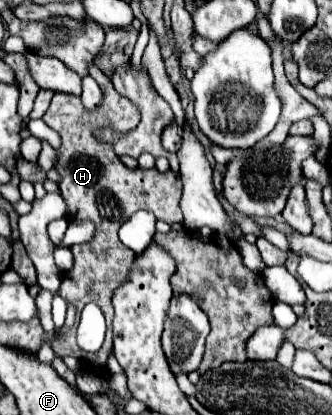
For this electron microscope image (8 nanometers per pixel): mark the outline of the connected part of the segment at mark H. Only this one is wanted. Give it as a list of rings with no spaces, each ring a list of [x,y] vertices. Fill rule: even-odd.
[[[95,64],[89,66],[88,73],[90,76],[96,76],[96,82],[104,91],[104,103],[100,105],[100,109],[86,111],[82,107],[80,97],[55,93],[52,97],[52,107],[46,111],[42,119],[48,123],[48,127],[58,132],[62,140],[62,149],[58,149],[56,169],[62,175],[60,191],[68,205],[68,217],[72,221],[90,219],[96,223],[98,229],[94,241],[70,247],[74,255],[74,267],[68,273],[64,273],[58,295],[66,303],[72,303],[76,307],[76,319],[80,317],[80,311],[86,303],[96,303],[106,315],[108,331],[106,331],[106,341],[98,353],[86,353],[76,345],[76,327],[70,327],[66,335],[54,333],[52,349],[56,355],[72,355],[86,369],[102,373],[112,353],[112,339],[110,339],[110,323],[114,317],[112,295],[122,283],[126,283],[128,273],[136,259],[134,251],[128,249],[118,239],[118,229],[138,209],[146,209],[154,213],[158,219],[164,219],[166,223],[182,223],[182,211],[178,207],[182,197],[182,179],[174,171],[160,173],[158,169],[128,169],[112,151],[110,143],[94,141],[94,129],[110,127],[116,133],[128,133],[138,125],[140,117],[138,117],[138,109],[134,109],[134,105],[130,105],[130,101],[126,101],[126,97],[122,97],[114,89],[112,81]]]

